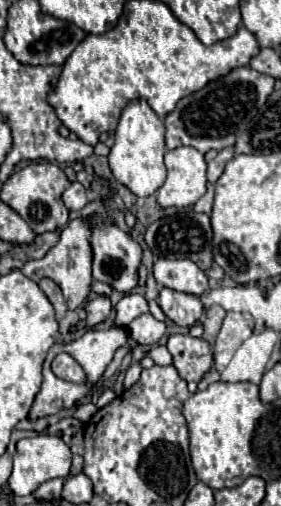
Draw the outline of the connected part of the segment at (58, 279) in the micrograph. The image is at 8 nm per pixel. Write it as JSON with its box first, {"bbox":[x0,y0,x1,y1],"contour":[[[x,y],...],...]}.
{"bbox":[22,220,92,310],"contour":[[[72,220],[62,232],[58,244],[48,250],[48,254],[40,260],[26,262],[22,266],[24,276],[30,280],[38,282],[40,278],[52,278],[60,288],[66,298],[68,310],[76,310],[82,306],[86,296],[90,294],[90,284],[92,284],[92,246],[90,246],[90,224],[84,220]]]}

